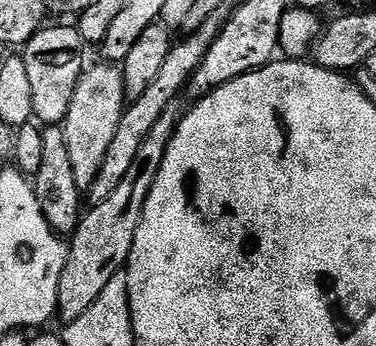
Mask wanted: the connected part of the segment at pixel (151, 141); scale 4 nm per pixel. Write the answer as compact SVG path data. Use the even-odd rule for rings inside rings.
M179 103L166 106L162 118L158 118L150 134L146 134L146 139L122 182L118 182L117 188L110 193L110 198L106 198L106 202L91 205L81 215L75 232L71 233L66 270L62 270L62 283L58 286L56 307L59 319L62 318L64 324L74 322L74 318L82 318L82 314L86 314L86 310L94 306L98 294L102 294L110 278L125 271L128 255L134 246L134 234L138 234L146 198L154 186L154 178L158 178L158 170L162 170L162 158L166 158L166 150L174 138L177 126L180 125L180 107Z

